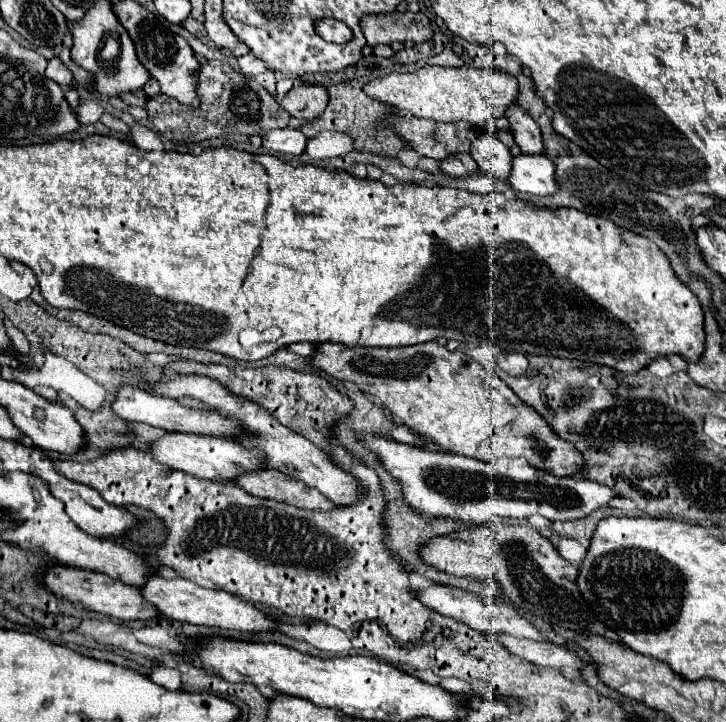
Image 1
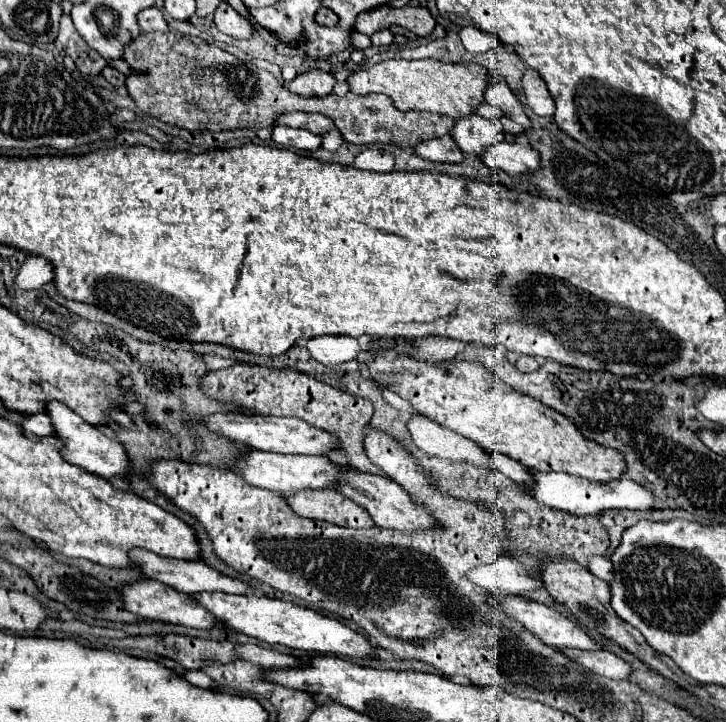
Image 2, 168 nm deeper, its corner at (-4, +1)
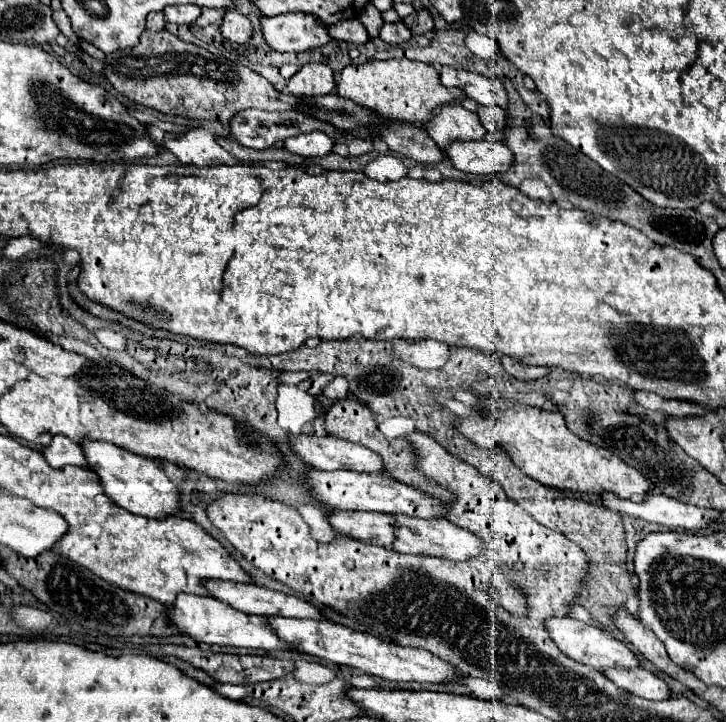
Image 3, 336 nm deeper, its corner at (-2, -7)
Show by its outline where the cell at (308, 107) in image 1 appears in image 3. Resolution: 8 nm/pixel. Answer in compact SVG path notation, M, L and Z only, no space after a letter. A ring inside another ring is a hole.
M308 63L288 79L294 95L324 95L334 91L334 73L324 63Z

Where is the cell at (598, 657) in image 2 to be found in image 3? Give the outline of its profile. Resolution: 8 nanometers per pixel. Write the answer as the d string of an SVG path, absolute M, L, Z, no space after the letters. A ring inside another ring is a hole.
M638 667L638 669L606 669L604 673L620 689L626 689L638 697L644 697L650 701L672 697L670 687L658 675L654 675L652 671L646 671L642 667Z

